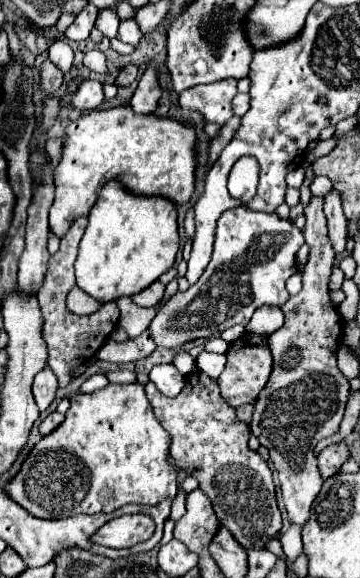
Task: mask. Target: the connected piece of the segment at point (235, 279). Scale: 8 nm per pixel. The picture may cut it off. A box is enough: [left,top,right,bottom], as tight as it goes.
[149,205,303,349]

